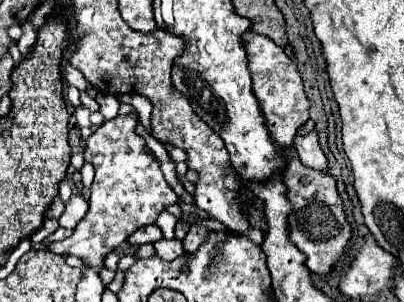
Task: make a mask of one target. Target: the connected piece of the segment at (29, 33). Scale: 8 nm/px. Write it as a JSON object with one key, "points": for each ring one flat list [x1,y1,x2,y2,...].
{"points":[[28,20,22,24,22,30,23,34,18,40,17,46,20,53,25,56,31,51,31,48,34,47,35,42,37,41,37,32,32,23]]}

